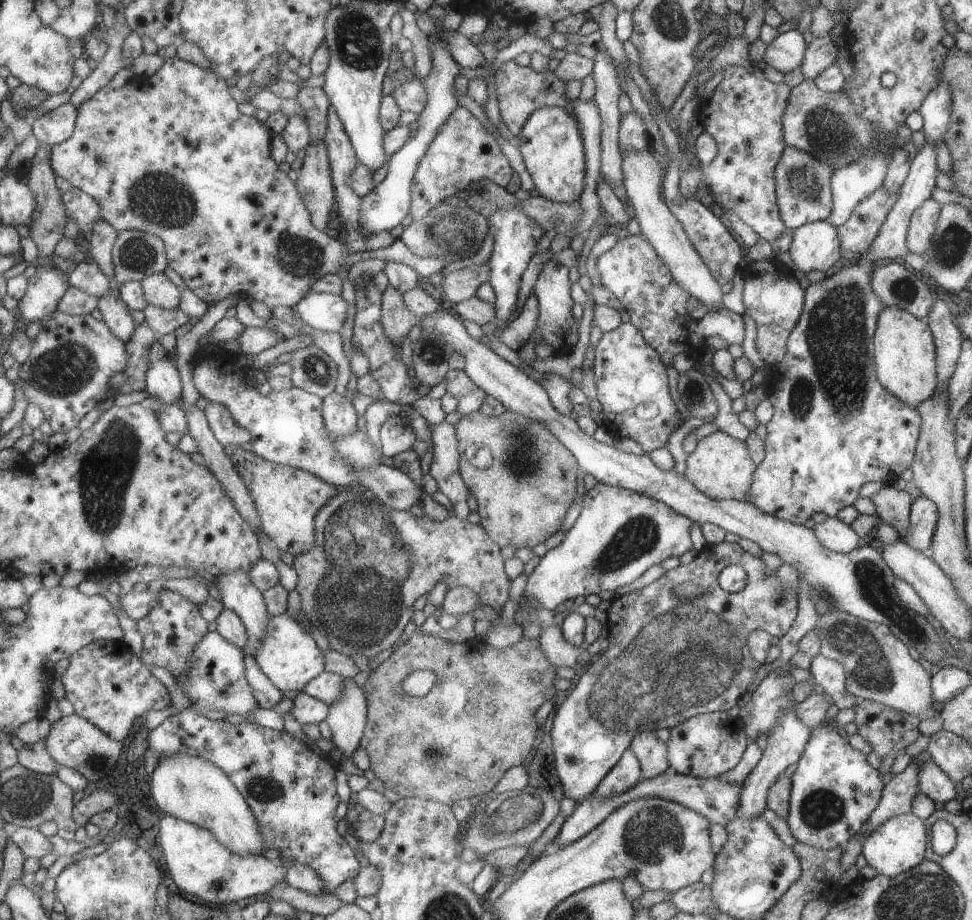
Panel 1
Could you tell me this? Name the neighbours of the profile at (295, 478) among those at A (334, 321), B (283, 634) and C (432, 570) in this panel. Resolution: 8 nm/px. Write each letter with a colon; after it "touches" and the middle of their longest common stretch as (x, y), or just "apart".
A: apart
B: apart
C: touches (314, 525)

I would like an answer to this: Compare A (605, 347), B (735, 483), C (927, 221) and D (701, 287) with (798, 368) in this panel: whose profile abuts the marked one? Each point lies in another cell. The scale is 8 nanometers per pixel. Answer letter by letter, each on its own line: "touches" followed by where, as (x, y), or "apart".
A: apart
B: touches (751, 483)
C: touches (909, 222)
D: apart

